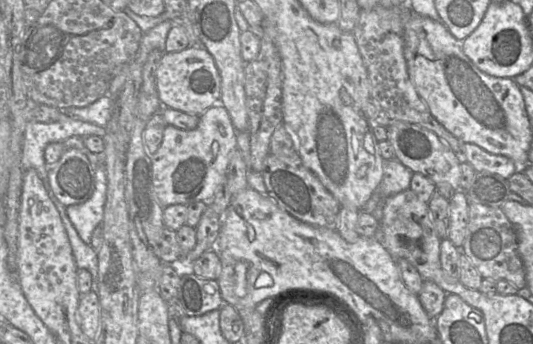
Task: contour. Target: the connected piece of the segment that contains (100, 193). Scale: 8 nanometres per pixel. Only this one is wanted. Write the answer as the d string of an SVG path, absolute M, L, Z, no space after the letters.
M103 163L95 167L95 188L90 198L81 203L66 207L66 213L80 238L91 245L94 229L103 220L106 202L107 177Z

